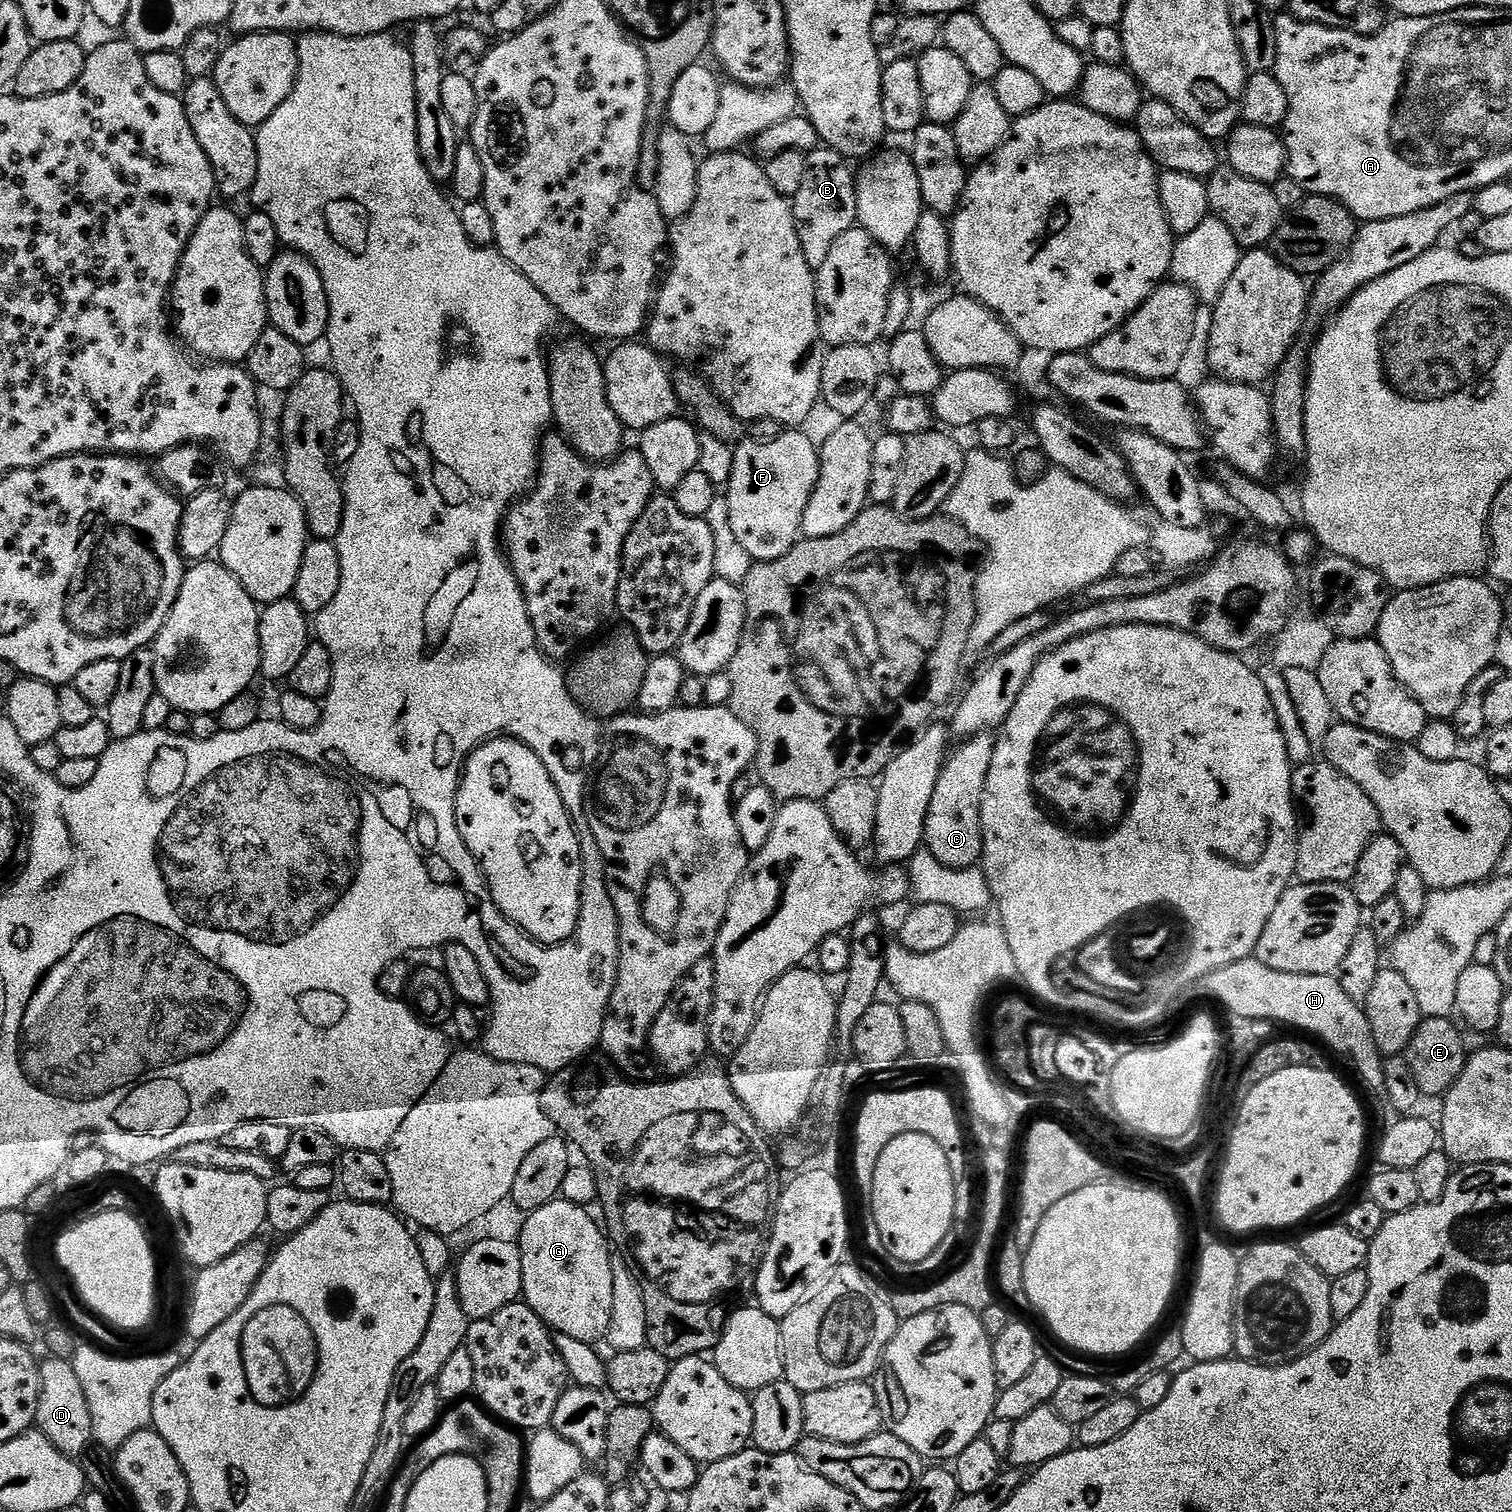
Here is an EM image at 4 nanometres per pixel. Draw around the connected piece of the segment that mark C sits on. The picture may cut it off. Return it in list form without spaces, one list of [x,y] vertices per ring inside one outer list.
[[[973,736],[959,746],[961,748],[956,753],[953,751],[944,761],[926,814],[923,843],[943,867],[975,868],[984,855],[984,835],[980,821],[982,798],[986,790],[986,778],[990,774],[990,762],[994,762],[996,736]]]

